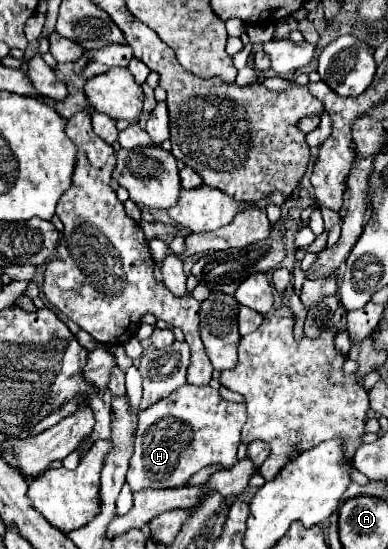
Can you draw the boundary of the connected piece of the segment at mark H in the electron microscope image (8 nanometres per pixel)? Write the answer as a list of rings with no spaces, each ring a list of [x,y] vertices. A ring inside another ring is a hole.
[[[185,384],[139,412],[135,452],[127,470],[127,484],[133,492],[141,488],[177,488],[195,472],[221,462],[231,468],[237,462],[241,428],[247,420],[243,402],[227,402],[211,386]]]

